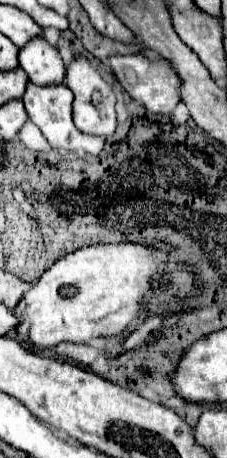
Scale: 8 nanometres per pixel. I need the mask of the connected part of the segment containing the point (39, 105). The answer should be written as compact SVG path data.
M27 82L27 90L25 90L25 94L23 94L21 100L23 100L25 110L29 114L29 120L39 126L39 130L43 132L43 136L47 138L47 142L53 148L61 148L63 146L63 140L67 138L67 146L81 146L89 154L99 154L103 150L105 138L99 138L99 136L83 136L83 134L79 134L79 130L75 130L73 124L69 126L69 122L71 122L73 92L65 84L59 84L59 86L37 86L33 82Z

